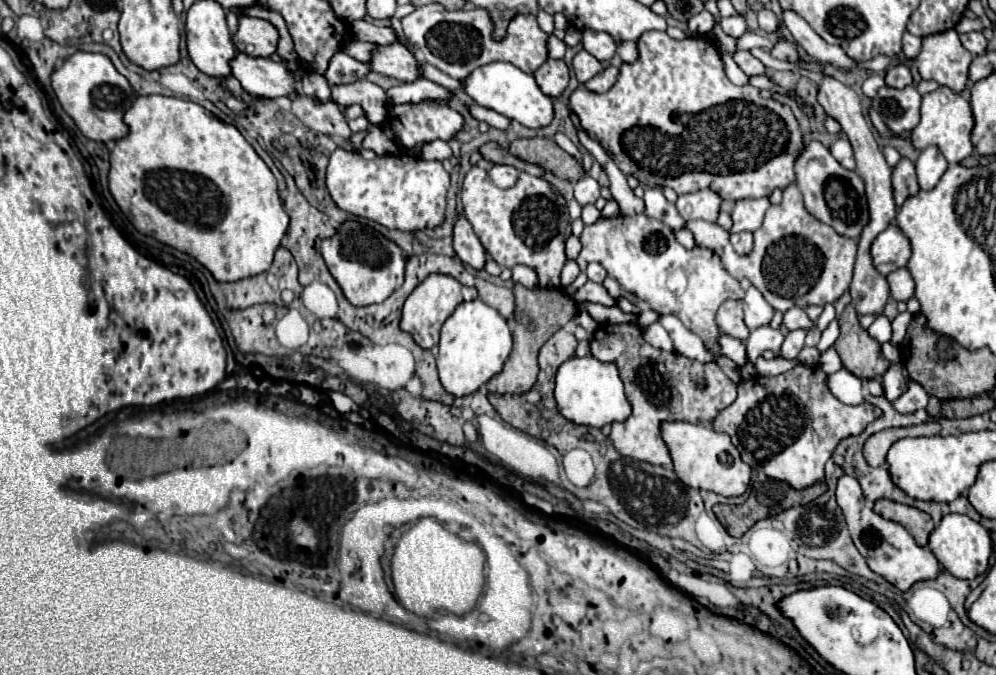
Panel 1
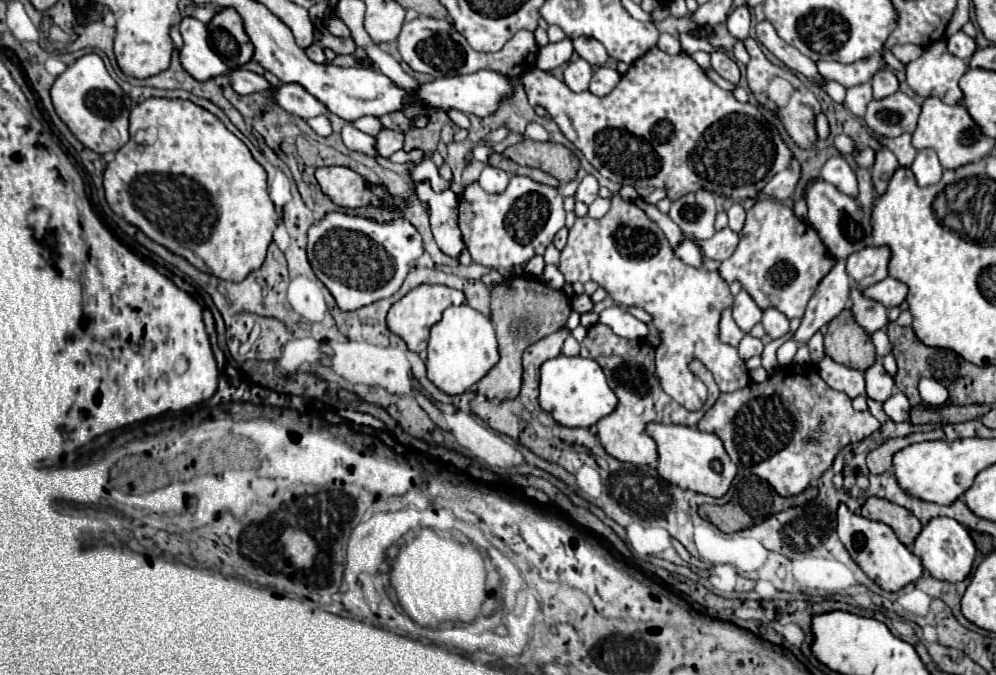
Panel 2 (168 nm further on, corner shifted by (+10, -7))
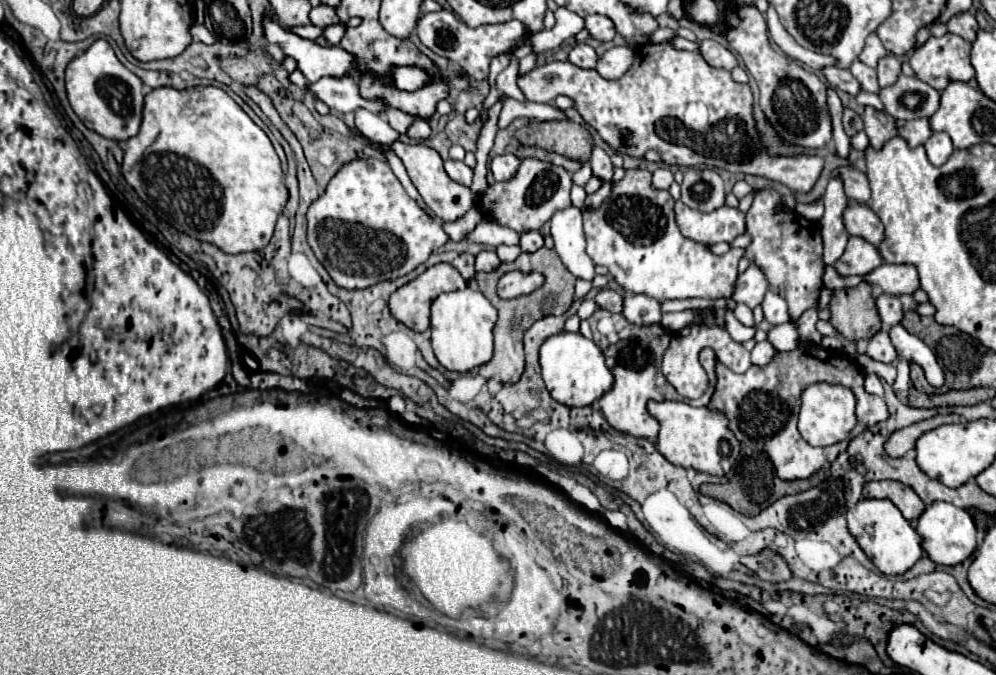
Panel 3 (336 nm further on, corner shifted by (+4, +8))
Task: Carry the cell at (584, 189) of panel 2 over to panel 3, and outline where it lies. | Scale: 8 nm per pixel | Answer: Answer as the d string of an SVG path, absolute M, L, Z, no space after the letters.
M592 148L592 156L590 156L588 162L592 166L592 174L598 180L610 180L610 176L612 176L612 162L610 162L610 156L602 148Z

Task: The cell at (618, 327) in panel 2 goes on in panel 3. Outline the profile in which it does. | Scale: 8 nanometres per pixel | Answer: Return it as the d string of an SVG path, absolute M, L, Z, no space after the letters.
M626 294L622 308L624 318L632 324L658 324L662 316L658 300L646 294Z

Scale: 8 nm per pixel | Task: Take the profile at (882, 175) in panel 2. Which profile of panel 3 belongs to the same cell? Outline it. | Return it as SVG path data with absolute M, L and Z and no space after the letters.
M868 106L862 120L864 120L864 132L868 134L870 146L874 150L882 150L882 146L890 138L896 136L896 120L882 110L876 110L876 108Z

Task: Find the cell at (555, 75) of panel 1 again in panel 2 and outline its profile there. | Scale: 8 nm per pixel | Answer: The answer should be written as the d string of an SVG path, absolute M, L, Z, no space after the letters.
M652 47L648 53L644 53L640 59L636 59L630 69L622 75L620 83L616 85L616 89L604 97L596 97L592 95L590 91L582 91L582 93L574 93L570 91L562 81L558 81L554 75L534 67L530 69L524 77L522 77L522 83L526 87L526 95L528 95L528 101L530 105L542 105L550 115L552 119L558 123L560 131L566 135L568 141L572 141L582 153L584 157L604 175L608 177L610 181L616 181L616 183L622 183L622 185L632 185L632 187L660 187L660 189L666 189L668 191L668 199L674 201L674 199L680 199L682 195L686 193L692 193L692 191L698 191L698 189L706 189L706 191L712 191L716 195L722 195L722 197L728 197L728 199L748 199L748 197L772 197L772 199L778 199L778 201L784 201L788 197L794 195L796 191L796 185L802 177L802 169L800 169L800 163L794 159L792 151L786 147L786 143L782 141L780 133L762 117L760 109L750 105L750 103L740 103L734 99L734 95L730 91L724 91L720 89L714 81L710 81L702 69L698 67L696 61L692 61L690 57L686 55L668 55L664 53L662 49L658 47Z

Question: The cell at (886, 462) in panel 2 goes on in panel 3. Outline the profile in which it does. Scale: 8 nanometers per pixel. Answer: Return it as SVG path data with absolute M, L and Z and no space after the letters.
M946 414L946 416L934 416L934 418L928 418L928 420L922 420L922 422L916 422L912 426L906 426L906 428L900 428L896 432L890 434L890 438L886 440L884 444L884 450L888 456L892 458L900 458L904 456L908 450L914 448L914 442L928 430L932 428L938 428L942 424L952 424L952 422L960 422L962 418L958 414Z

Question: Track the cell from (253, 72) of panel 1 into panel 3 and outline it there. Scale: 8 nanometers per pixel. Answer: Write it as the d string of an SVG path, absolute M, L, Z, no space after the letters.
M352 76L322 78L314 84L308 84L308 90L318 100L322 100L326 106L336 108L338 112L354 112L356 108L368 108L370 112L382 112L386 108L380 100L376 102L362 100L358 92L358 82Z

